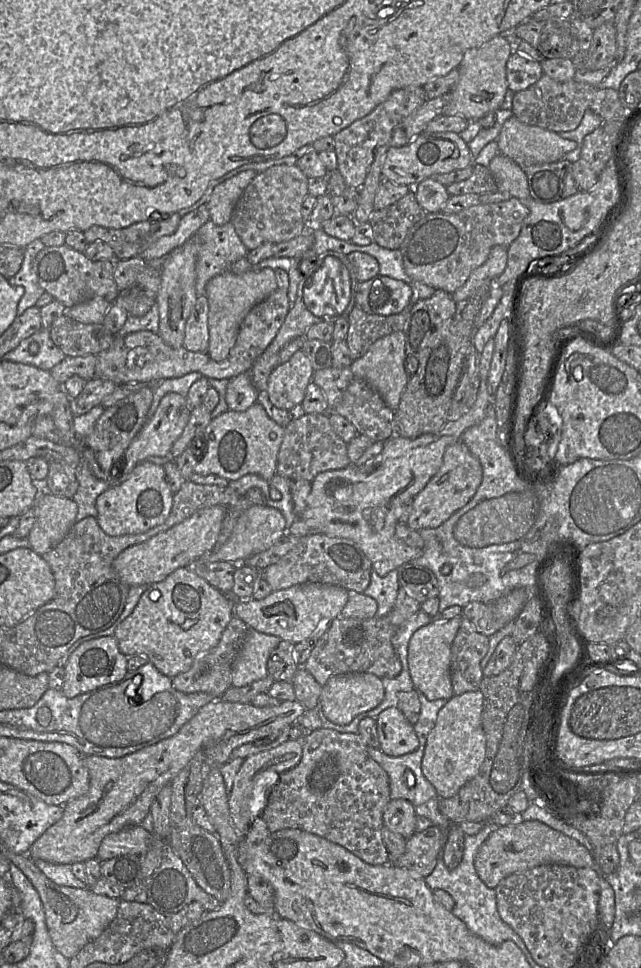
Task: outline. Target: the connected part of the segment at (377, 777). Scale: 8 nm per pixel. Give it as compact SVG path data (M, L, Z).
M321 727L306 732L302 746L300 762L280 774L262 815L253 819L243 840L257 844L279 830L300 829L343 846L368 864L388 863L382 828L383 811L391 800L389 778L368 754L361 735Z

